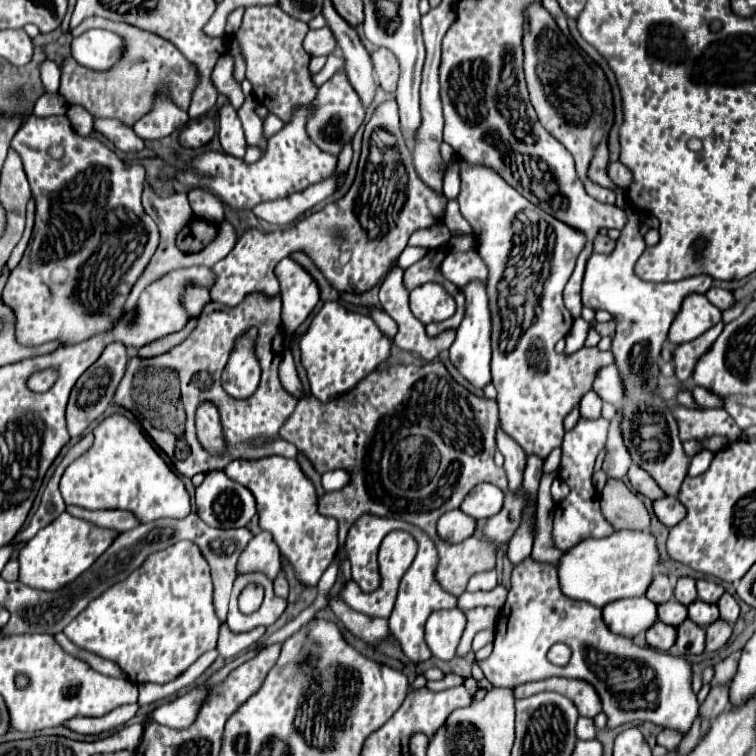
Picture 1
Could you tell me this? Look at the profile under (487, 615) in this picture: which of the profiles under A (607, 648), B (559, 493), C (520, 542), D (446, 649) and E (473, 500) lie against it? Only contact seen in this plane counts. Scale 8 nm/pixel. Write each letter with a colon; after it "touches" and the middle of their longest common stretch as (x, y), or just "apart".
A: touches (497, 619)
B: apart
C: apart
D: touches (462, 633)
E: apart

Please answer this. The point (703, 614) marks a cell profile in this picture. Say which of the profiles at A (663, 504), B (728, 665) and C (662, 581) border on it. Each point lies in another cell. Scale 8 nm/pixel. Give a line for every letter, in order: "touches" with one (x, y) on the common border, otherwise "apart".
A: apart
B: apart
C: apart

